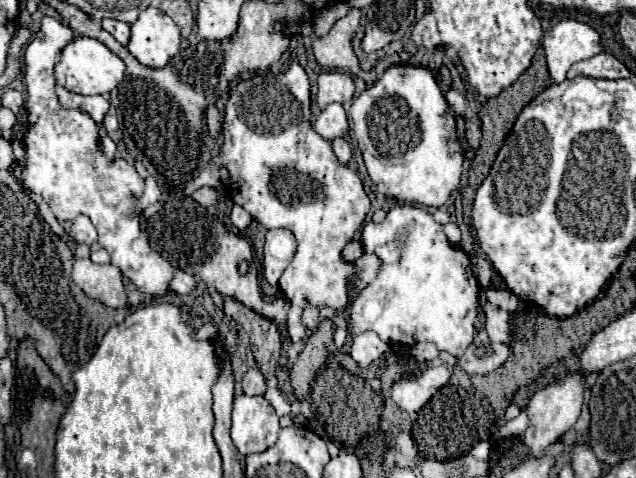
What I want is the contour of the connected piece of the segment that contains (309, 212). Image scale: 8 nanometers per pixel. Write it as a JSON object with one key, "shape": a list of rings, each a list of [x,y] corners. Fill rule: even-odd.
{"shape":[[[292,64],[280,74],[254,74],[240,80],[224,106],[224,144],[220,152],[210,158],[214,166],[228,170],[228,186],[232,200],[240,204],[254,222],[270,228],[288,228],[298,242],[298,250],[280,278],[280,290],[290,300],[292,310],[288,314],[288,334],[292,340],[304,340],[308,330],[300,322],[300,314],[306,304],[346,308],[348,304],[348,278],[354,274],[354,264],[346,264],[340,256],[342,248],[360,230],[368,210],[370,200],[362,188],[356,170],[344,166],[332,152],[330,142],[316,134],[310,126],[310,82],[300,64]]]}

